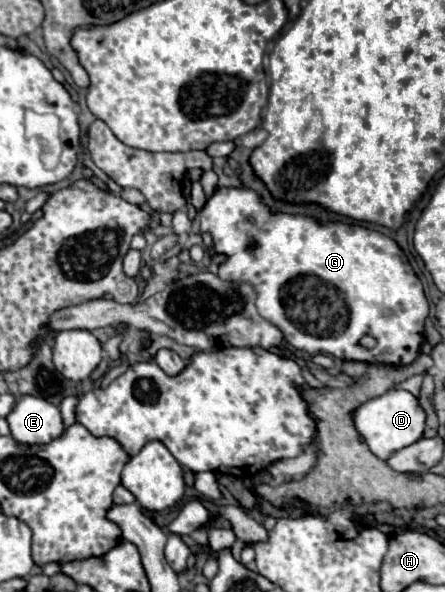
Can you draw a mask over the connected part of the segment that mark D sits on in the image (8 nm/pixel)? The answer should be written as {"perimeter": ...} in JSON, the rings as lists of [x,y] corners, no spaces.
{"perimeter":[[[401,388],[387,390],[383,396],[377,396],[377,398],[365,402],[355,412],[357,432],[363,436],[365,444],[371,448],[371,452],[375,456],[379,456],[381,460],[389,460],[401,448],[407,448],[407,446],[419,442],[423,438],[425,420],[427,420],[427,416],[425,416],[425,410],[421,408],[419,400],[411,392],[401,390]]]}

